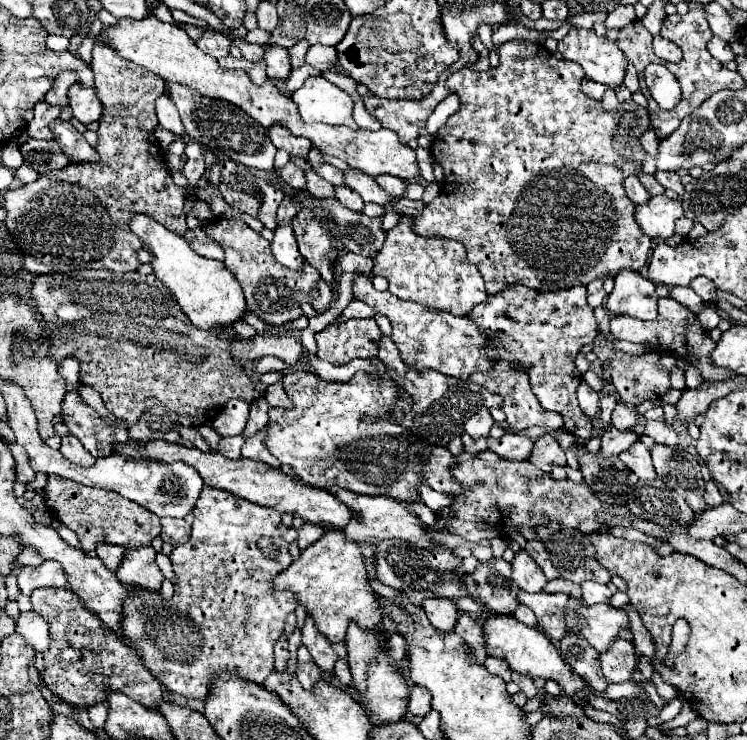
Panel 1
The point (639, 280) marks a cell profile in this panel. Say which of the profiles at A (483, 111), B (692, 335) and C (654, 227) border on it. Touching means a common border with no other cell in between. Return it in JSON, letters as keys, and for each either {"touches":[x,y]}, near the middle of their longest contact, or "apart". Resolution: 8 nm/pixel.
{"A":{"touches":[624,268]},"B":{"touches":[640,318]},"C":"apart"}

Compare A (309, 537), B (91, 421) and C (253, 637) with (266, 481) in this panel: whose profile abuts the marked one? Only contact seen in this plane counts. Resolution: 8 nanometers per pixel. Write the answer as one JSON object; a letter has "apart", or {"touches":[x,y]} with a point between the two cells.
{"A":{"touches":[309,522]},"B":{"touches":[120,444]},"C":{"touches":[243,498]}}

